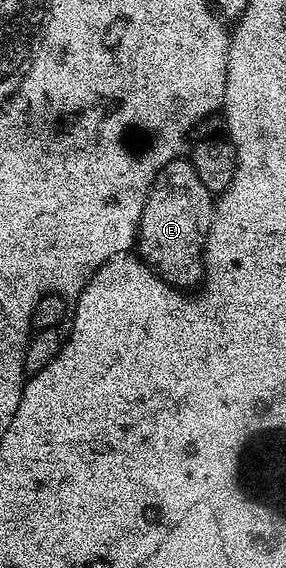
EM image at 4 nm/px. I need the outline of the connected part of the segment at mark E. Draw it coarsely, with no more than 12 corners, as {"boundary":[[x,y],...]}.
{"boundary":[[188,159],[159,170],[135,248],[170,288],[204,281],[214,193]]}

